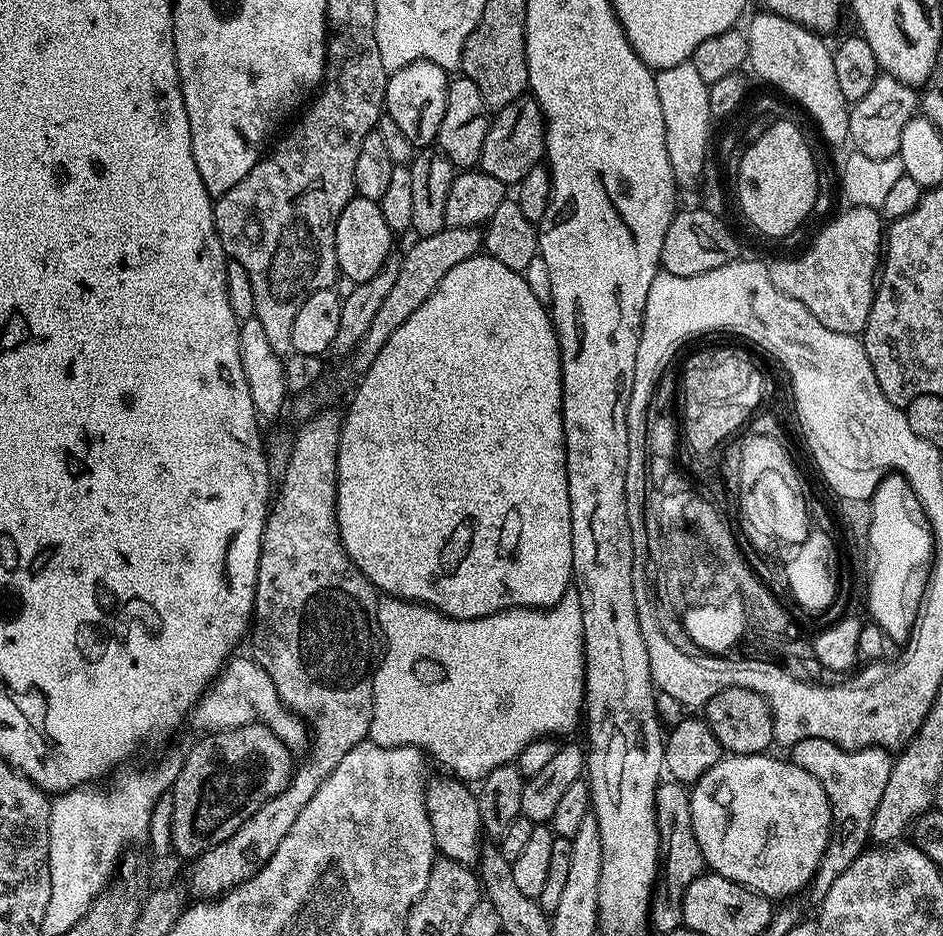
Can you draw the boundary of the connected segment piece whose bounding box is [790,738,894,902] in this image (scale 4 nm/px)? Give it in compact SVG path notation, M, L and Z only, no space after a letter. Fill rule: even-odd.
M802 738L802 742L791 745L790 752L792 763L806 770L806 774L814 774L814 778L818 778L832 808L832 833L810 885L813 901L819 902L830 886L834 886L842 870L846 870L846 866L850 866L850 862L854 862L854 858L861 856L869 847L874 812L878 810L878 802L882 802L886 782L890 782L894 756L889 749L879 746L843 748L834 742L826 742L826 738Z

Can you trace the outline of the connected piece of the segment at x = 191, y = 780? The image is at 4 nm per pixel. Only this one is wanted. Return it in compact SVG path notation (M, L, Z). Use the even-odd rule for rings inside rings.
M257 722L234 730L213 732L199 737L201 740L184 756L184 765L176 776L176 783L170 789L174 802L172 815L172 852L175 855L195 858L206 850L226 842L242 822L246 822L270 798L282 794L292 781L294 771L293 749L279 736L275 736L266 724Z

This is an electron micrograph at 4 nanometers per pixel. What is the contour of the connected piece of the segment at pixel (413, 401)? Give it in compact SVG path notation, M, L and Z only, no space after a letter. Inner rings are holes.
M477 254L466 258L466 262L458 262L442 282L390 334L390 342L378 350L378 358L370 366L370 370L361 375L358 383L355 385L356 397L352 400L352 405L342 416L340 426L340 445L338 446L338 474L336 475L336 521L340 523L340 541L346 550L346 554L356 563L356 568L365 576L371 584L374 585L384 596L395 596L398 600L411 600L417 604L427 604L437 608L439 612L446 616L453 616L459 620L473 620L489 616L495 612L502 612L505 608L551 608L557 604L560 599L570 591L570 585L574 580L572 570L572 519L570 518L570 490L568 489L568 475L566 474L566 442L564 441L564 423L562 422L562 366L560 365L560 343L556 337L556 327L552 324L552 318L549 309L538 298L534 298L530 286L525 282L521 273L510 270L510 266L502 266L495 258L487 254Z

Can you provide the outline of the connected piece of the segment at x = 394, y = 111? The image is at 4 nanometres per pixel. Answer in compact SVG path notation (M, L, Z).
M419 60L402 66L402 70L388 77L384 106L386 114L398 122L398 130L410 138L413 146L428 146L433 143L442 126L442 114L446 114L449 73L434 62Z

